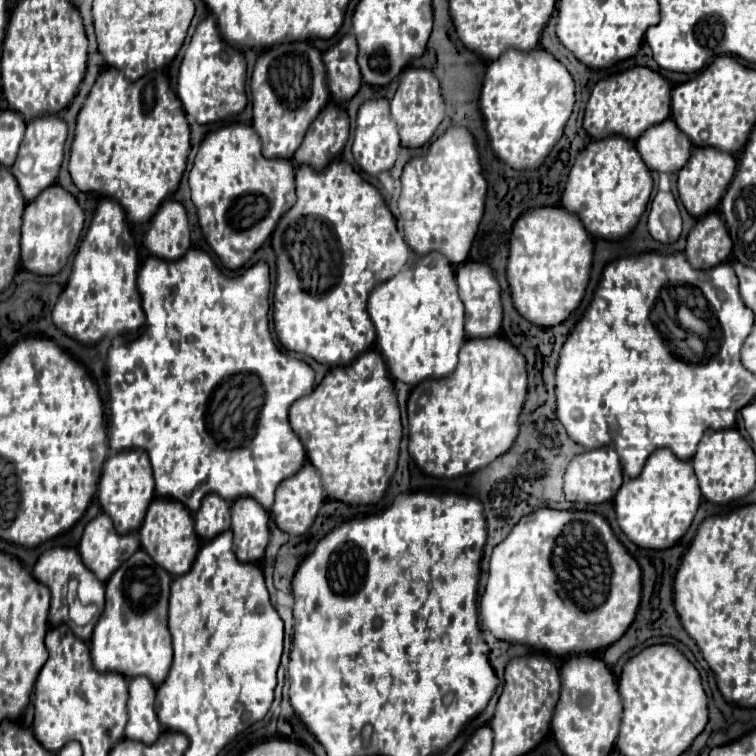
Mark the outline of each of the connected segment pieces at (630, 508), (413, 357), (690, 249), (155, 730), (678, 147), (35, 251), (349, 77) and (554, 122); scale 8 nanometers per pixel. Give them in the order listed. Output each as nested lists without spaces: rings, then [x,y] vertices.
[[[657,448],[645,462],[637,478],[625,478],[623,488],[615,496],[615,512],[621,530],[641,548],[663,550],[677,544],[687,532],[701,504],[699,482],[691,468],[691,460],[677,458],[669,448]]]
[[[429,252],[427,256],[419,256],[415,266],[401,270],[383,284],[377,284],[367,300],[367,312],[375,324],[377,348],[383,354],[393,378],[403,380],[409,386],[415,386],[427,378],[445,378],[455,370],[457,352],[465,342],[465,330],[463,330],[465,314],[463,314],[463,302],[459,300],[457,294],[453,266],[445,256],[439,256],[439,252]]]
[[[719,212],[701,216],[687,236],[685,256],[693,268],[711,268],[725,262],[731,254],[731,236]]]
[[[147,676],[129,680],[127,712],[129,722],[125,726],[125,738],[153,744],[161,732],[161,724],[155,716],[155,686]]]
[[[671,118],[645,130],[635,146],[647,168],[657,172],[679,172],[687,164],[693,148],[691,140],[675,128]]]
[[[51,184],[51,188],[45,188],[31,204],[25,206],[21,266],[35,274],[57,274],[73,254],[79,234],[83,230],[83,222],[83,208],[69,190],[65,190],[61,184]]]
[[[345,34],[335,46],[323,54],[327,68],[327,84],[331,98],[337,104],[349,102],[359,90],[363,76],[357,64],[357,40],[353,34]]]
[[[509,48],[487,66],[479,102],[495,154],[517,170],[537,168],[565,130],[575,104],[575,82],[545,48],[531,52]]]

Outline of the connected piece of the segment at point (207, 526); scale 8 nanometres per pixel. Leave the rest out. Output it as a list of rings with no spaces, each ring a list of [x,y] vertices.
[[[211,492],[211,496],[203,498],[199,512],[195,512],[195,532],[201,538],[209,540],[225,532],[229,526],[231,526],[231,502]]]

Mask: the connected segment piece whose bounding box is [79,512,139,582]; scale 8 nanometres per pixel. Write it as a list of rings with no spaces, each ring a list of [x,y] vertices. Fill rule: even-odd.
[[[101,512],[85,526],[83,538],[79,542],[83,564],[101,582],[105,582],[115,572],[115,568],[119,568],[119,564],[127,560],[127,556],[131,556],[135,550],[139,550],[139,538],[119,536],[105,512]]]

